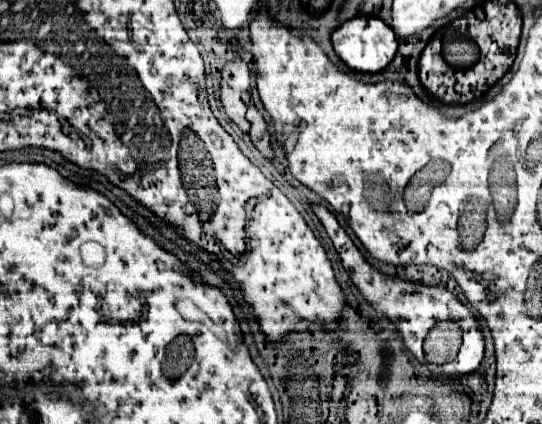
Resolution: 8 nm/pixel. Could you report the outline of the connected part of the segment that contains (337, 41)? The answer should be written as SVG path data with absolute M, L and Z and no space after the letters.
M358 17L358 19L350 19L350 23L342 23L342 27L334 31L332 45L336 55L346 63L346 67L360 73L380 73L394 59L398 49L398 39L394 39L394 31L390 31L390 27L380 19Z

